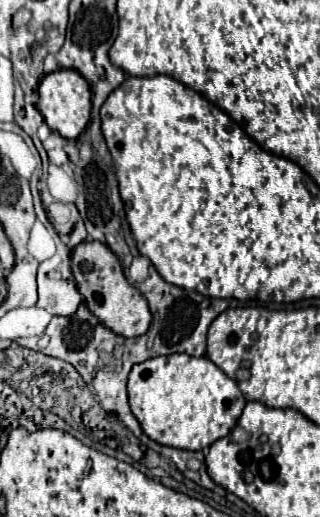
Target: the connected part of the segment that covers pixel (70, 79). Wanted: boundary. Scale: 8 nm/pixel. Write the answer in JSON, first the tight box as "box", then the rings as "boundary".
{"box":[36,70,90,138],"boundary":[[[54,70],[40,80],[36,106],[50,130],[58,132],[64,138],[78,138],[78,134],[88,126],[90,120],[90,84],[86,84],[80,72]]]}

